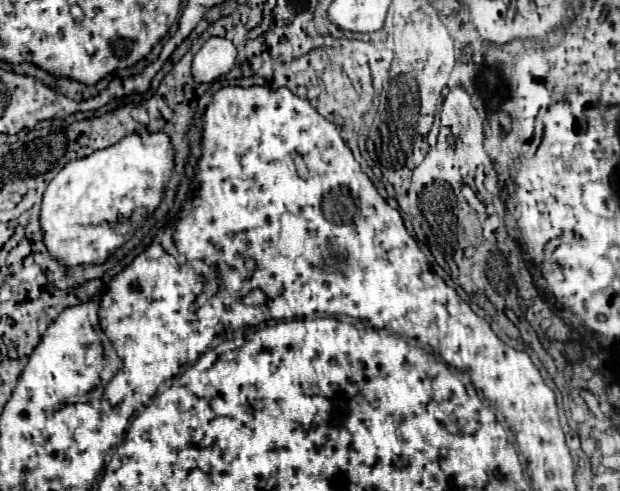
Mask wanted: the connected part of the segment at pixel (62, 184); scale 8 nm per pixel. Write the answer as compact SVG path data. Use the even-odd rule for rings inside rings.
M165 132L131 134L119 144L71 160L47 186L41 206L41 228L49 254L65 266L105 262L123 242L121 222L135 210L153 212L161 204L173 152Z

